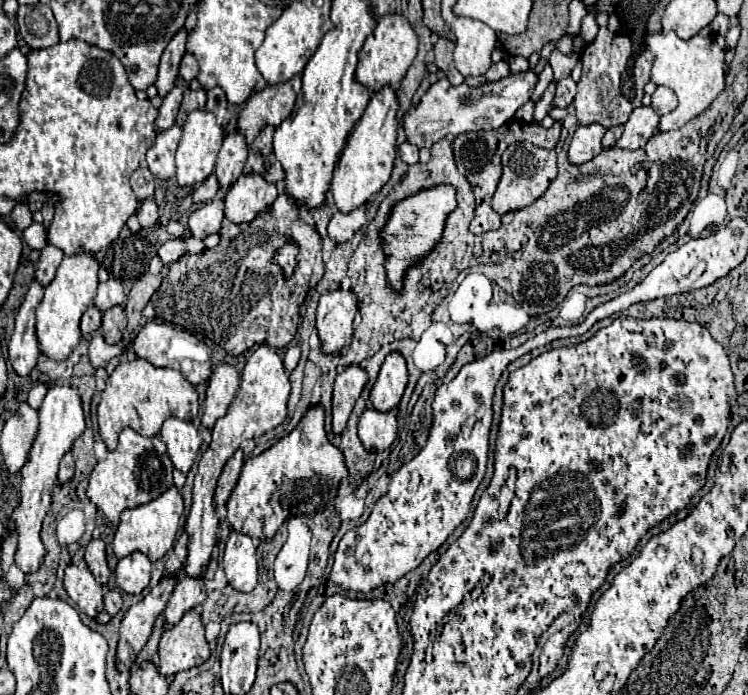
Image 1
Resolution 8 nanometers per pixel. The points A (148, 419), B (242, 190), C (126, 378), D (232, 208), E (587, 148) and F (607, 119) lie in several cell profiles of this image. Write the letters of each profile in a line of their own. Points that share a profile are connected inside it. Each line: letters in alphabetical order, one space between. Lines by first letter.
A C
B D
E
F

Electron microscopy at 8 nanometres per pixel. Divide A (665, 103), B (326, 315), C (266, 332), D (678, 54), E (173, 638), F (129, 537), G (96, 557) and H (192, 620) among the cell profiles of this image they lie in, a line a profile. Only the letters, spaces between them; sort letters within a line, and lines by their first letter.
A
B
C
D
E H
F
G

